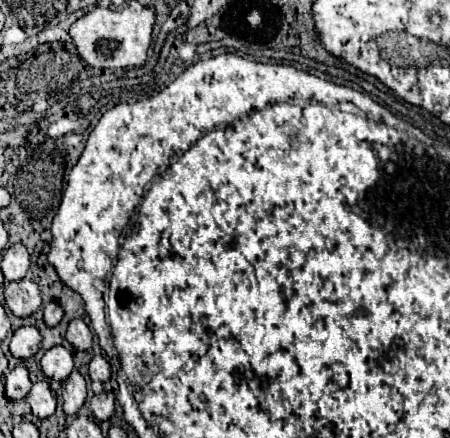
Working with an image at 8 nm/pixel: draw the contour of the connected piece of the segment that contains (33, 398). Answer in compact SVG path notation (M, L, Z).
M42 380L42 382L36 382L28 396L26 396L26 402L30 404L32 408L32 414L38 416L38 418L50 418L56 410L56 398L48 386L48 380Z

